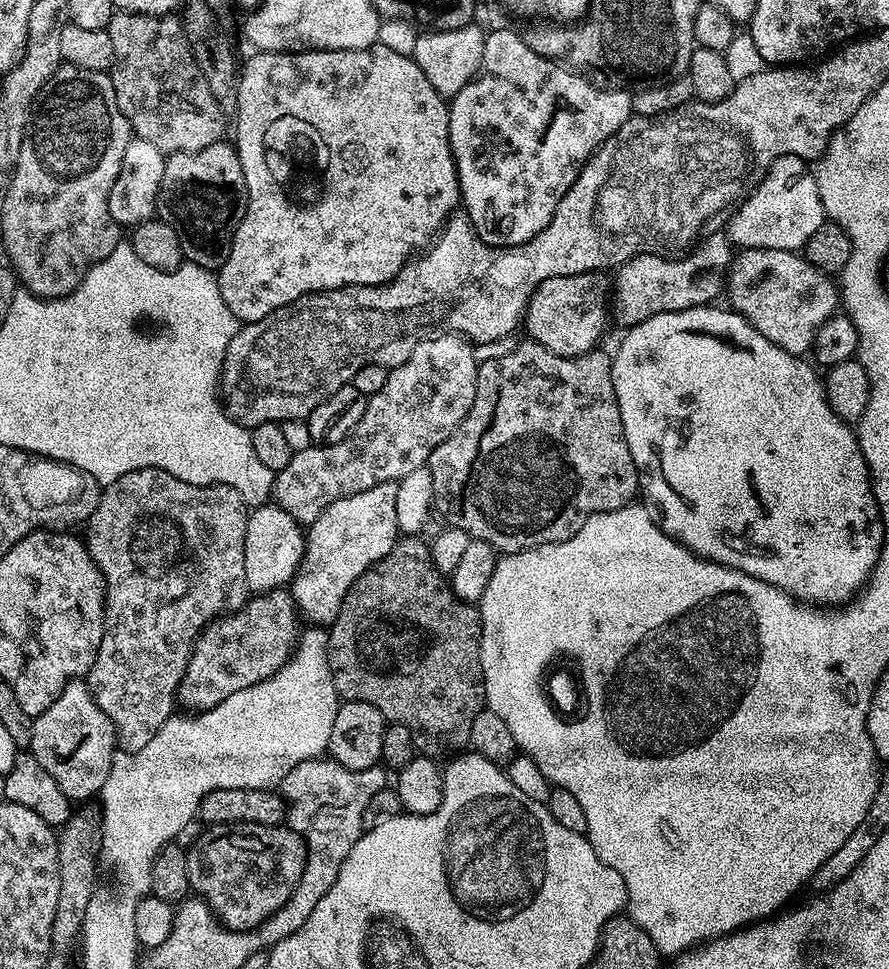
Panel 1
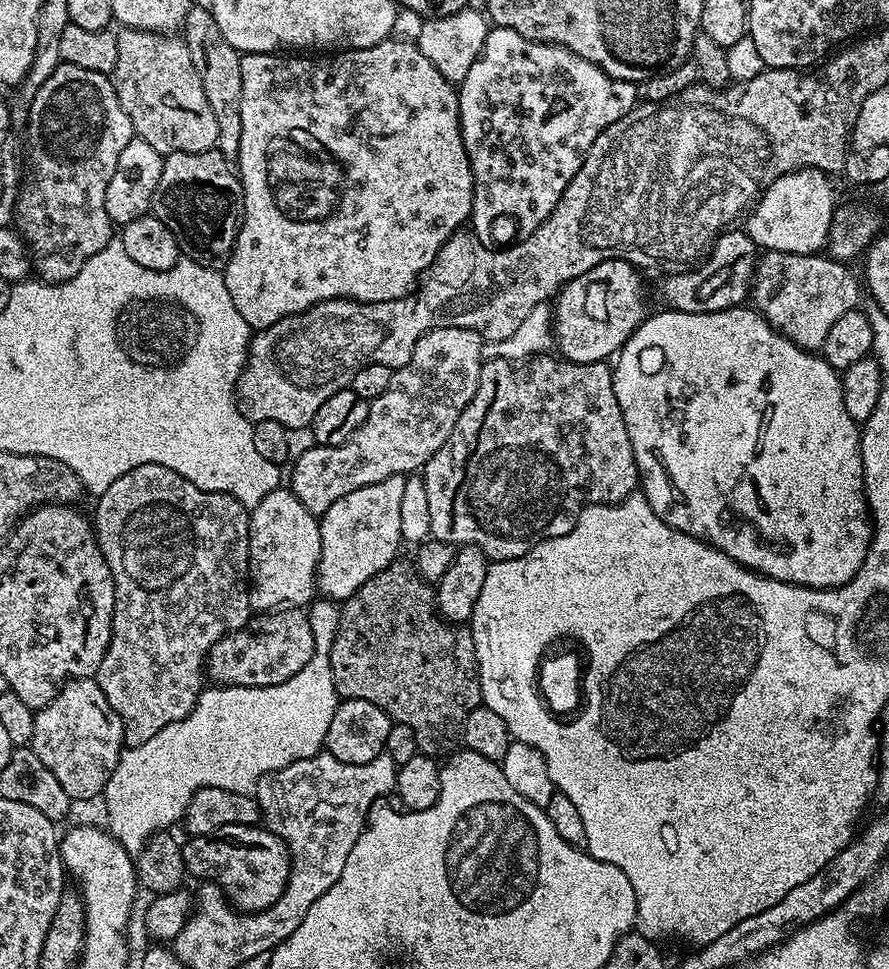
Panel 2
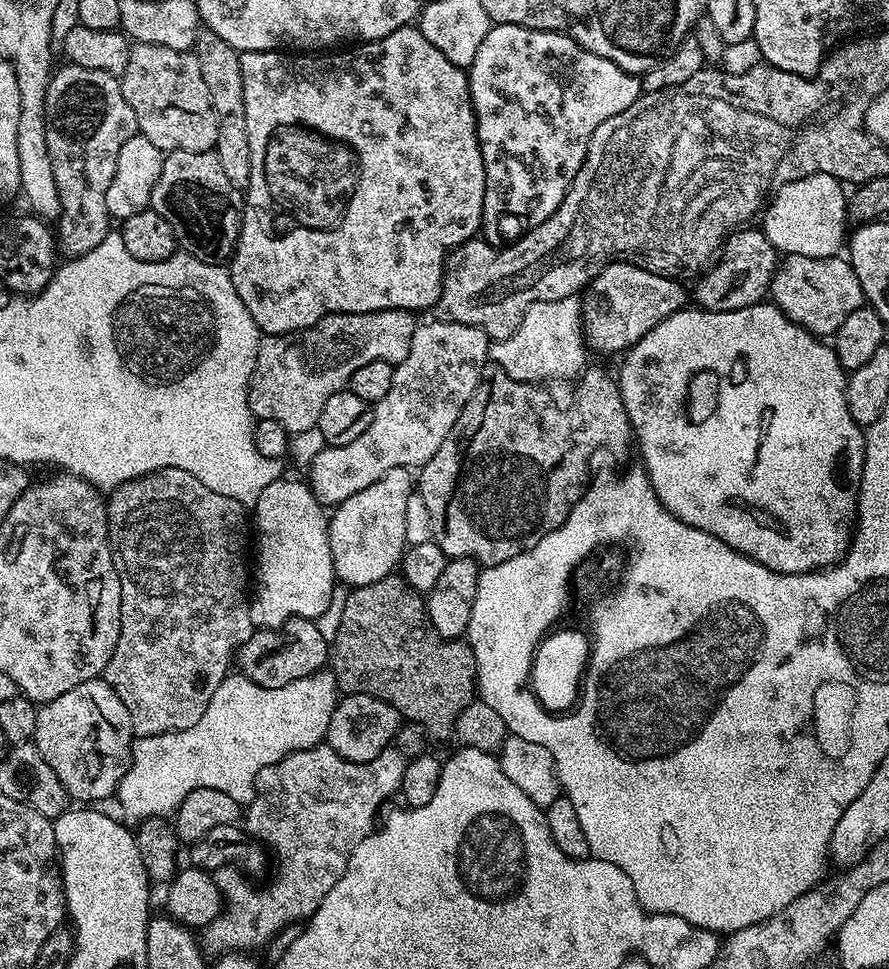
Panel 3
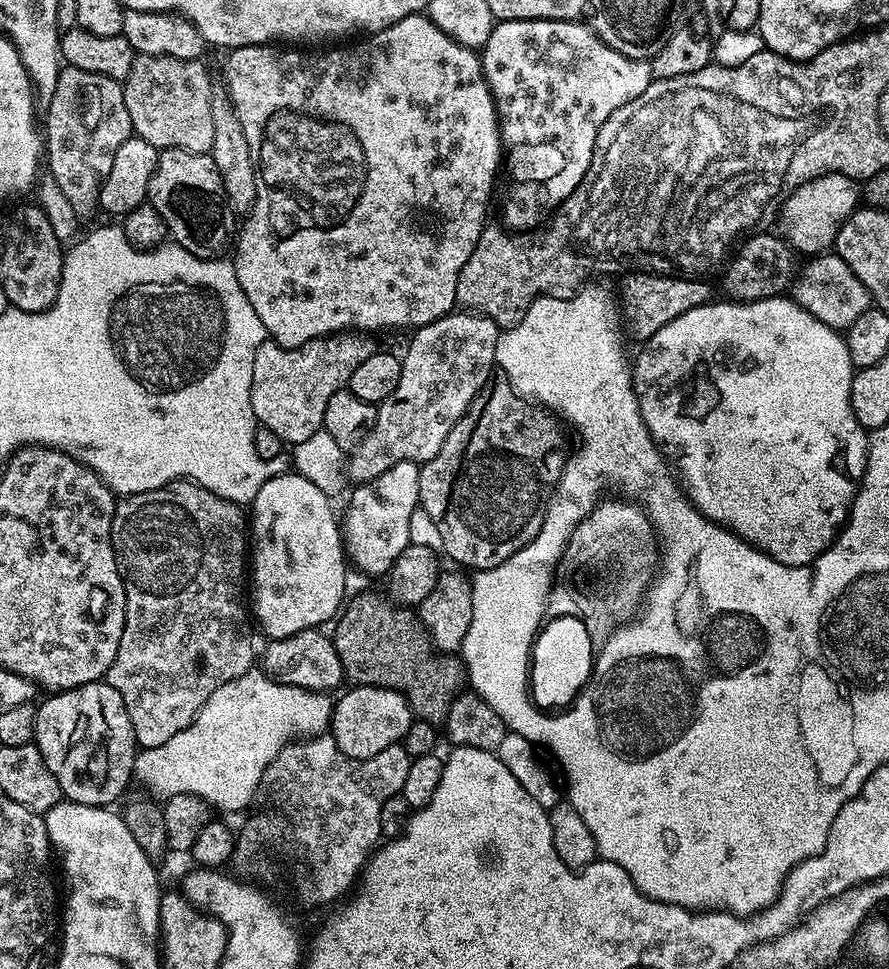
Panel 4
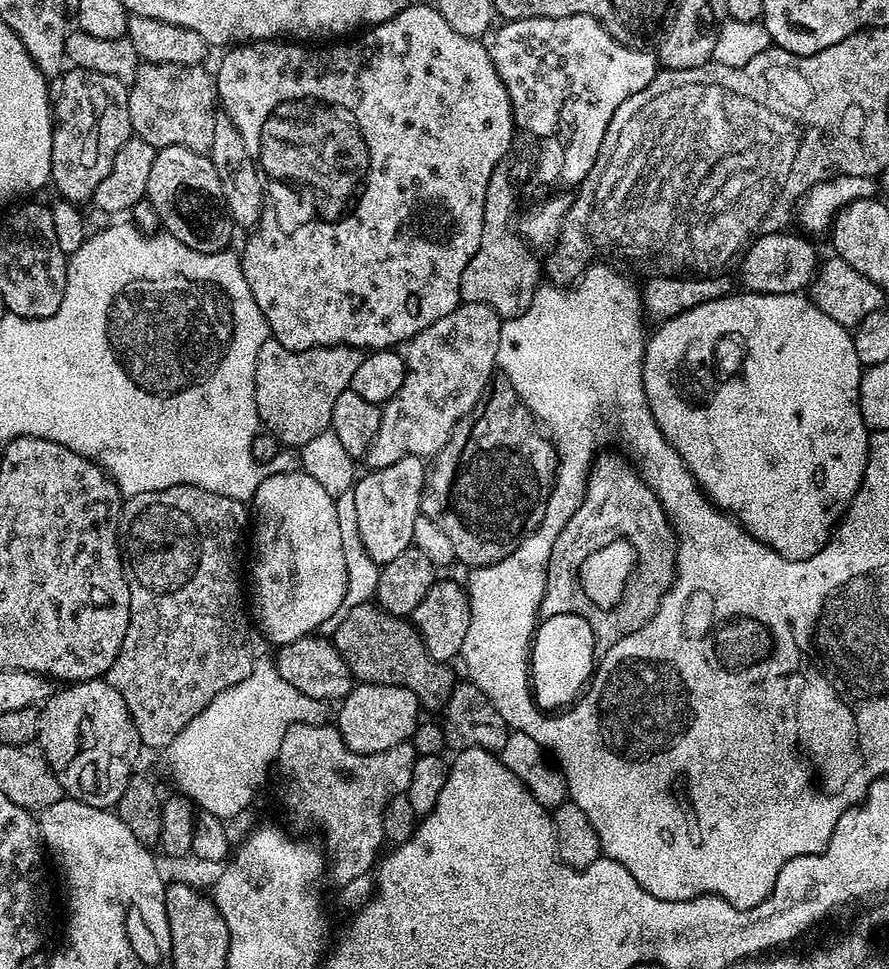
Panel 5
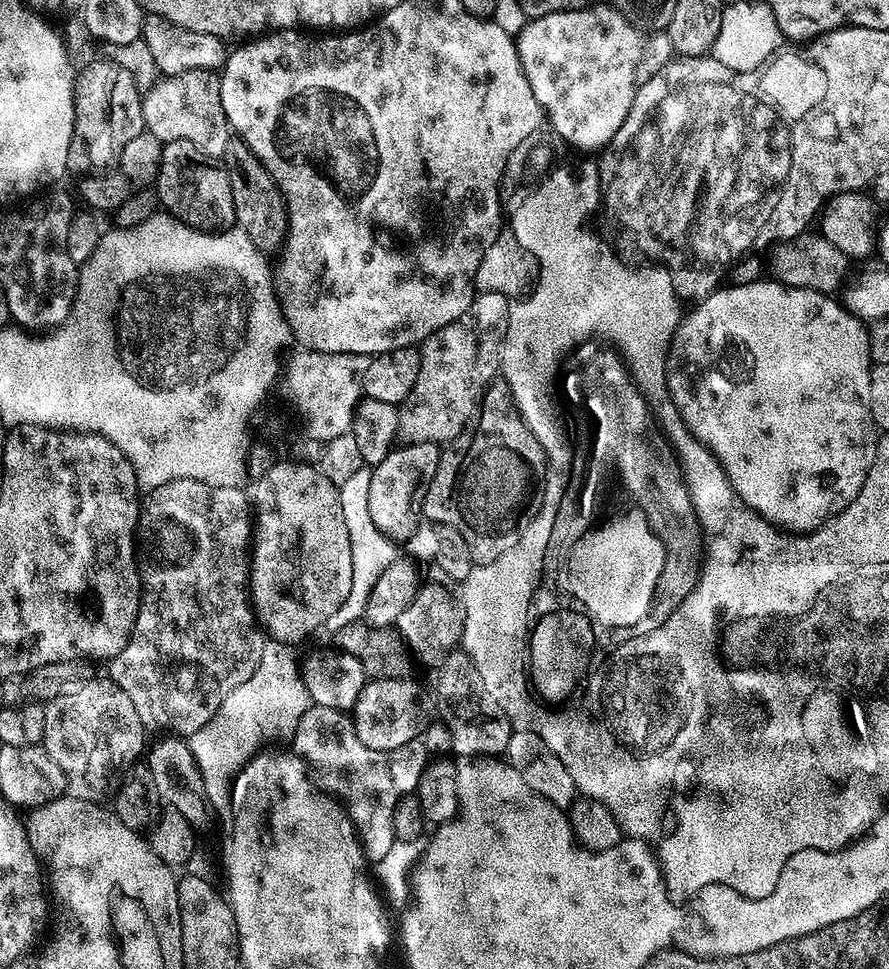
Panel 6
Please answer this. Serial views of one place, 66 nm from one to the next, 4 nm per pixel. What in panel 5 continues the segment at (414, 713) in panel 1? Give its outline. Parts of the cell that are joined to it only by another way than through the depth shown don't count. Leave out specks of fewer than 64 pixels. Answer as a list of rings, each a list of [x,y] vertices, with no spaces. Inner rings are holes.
[[[375,603],[354,606],[330,639],[359,683],[402,686],[416,695],[421,709],[443,709],[458,683],[451,667],[428,653],[424,639],[405,617],[385,612]]]

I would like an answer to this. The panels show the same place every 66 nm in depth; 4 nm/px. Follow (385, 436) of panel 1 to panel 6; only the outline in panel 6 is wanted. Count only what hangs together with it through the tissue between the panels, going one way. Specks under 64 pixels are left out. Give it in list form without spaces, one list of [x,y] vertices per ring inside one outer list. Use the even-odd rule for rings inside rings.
[[[481,292],[473,295],[470,306],[462,318],[454,318],[450,326],[442,326],[424,343],[419,345],[420,365],[417,377],[409,395],[399,405],[397,411],[396,435],[401,445],[439,444],[447,445],[462,429],[467,428],[491,380],[497,379],[500,371],[500,347],[504,331],[508,328],[509,297],[493,292]]]

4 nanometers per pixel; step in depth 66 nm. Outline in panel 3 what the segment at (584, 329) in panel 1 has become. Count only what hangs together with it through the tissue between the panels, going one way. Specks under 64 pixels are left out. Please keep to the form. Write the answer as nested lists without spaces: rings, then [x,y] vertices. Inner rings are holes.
[[[625,260],[605,264],[582,296],[582,323],[587,343],[600,352],[627,353],[642,337],[650,334],[658,322],[689,307],[690,292],[684,288],[687,287],[671,276],[654,274]]]

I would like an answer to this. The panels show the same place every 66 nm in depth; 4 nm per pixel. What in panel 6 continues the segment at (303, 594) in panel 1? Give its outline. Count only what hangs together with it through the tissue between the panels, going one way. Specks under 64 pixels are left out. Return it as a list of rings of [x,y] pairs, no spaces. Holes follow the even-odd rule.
[[[406,444],[395,447],[382,462],[371,469],[369,493],[366,506],[369,507],[370,522],[380,535],[393,542],[406,542],[422,522],[422,509],[427,487],[434,478],[434,470],[440,461],[442,451],[439,444]]]

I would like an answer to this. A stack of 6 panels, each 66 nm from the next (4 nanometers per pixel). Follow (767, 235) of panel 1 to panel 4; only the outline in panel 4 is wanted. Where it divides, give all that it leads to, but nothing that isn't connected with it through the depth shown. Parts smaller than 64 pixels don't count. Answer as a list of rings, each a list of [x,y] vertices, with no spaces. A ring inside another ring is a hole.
[[[831,172],[812,179],[789,193],[781,205],[780,220],[784,226],[783,239],[789,243],[790,248],[797,253],[806,254],[805,256],[825,253],[835,245],[838,230],[854,213],[859,202],[859,185],[849,176]]]

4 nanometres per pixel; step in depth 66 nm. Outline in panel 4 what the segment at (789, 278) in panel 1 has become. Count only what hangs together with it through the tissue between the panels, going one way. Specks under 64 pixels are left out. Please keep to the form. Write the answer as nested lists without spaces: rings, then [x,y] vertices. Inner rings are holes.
[[[835,254],[813,255],[808,265],[795,273],[790,285],[791,299],[795,300],[802,310],[814,314],[818,322],[837,330],[847,330],[865,310],[870,307],[870,297],[866,286],[858,282],[858,274],[846,266],[846,262]]]

